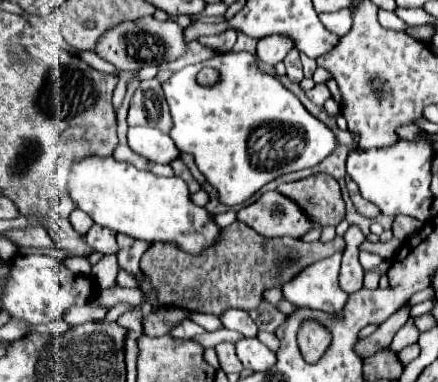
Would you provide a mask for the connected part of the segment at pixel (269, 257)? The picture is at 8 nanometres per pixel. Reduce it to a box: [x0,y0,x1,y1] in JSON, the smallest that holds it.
[140,221,344,317]

